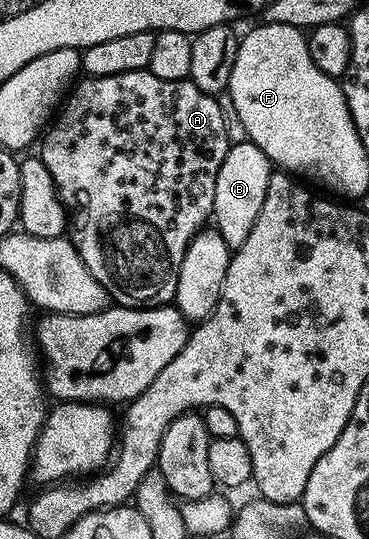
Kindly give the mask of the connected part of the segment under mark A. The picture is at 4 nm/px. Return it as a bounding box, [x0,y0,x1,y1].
[41,70,229,308]

